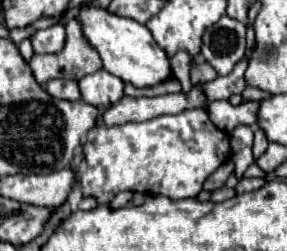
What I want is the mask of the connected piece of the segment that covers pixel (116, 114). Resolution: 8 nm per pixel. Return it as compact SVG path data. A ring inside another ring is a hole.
M193 86L189 94L167 94L157 98L129 98L123 96L117 104L105 110L103 122L105 126L117 126L125 122L145 122L155 116L163 114L179 114L189 108L201 108L207 106L205 94L199 90L199 86Z

